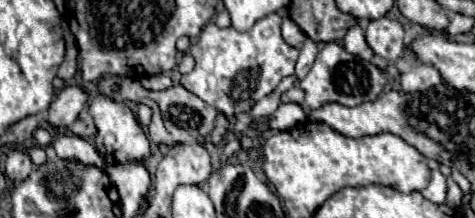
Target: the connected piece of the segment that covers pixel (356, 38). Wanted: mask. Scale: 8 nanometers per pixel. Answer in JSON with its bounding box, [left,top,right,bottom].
[344,23,388,69]

